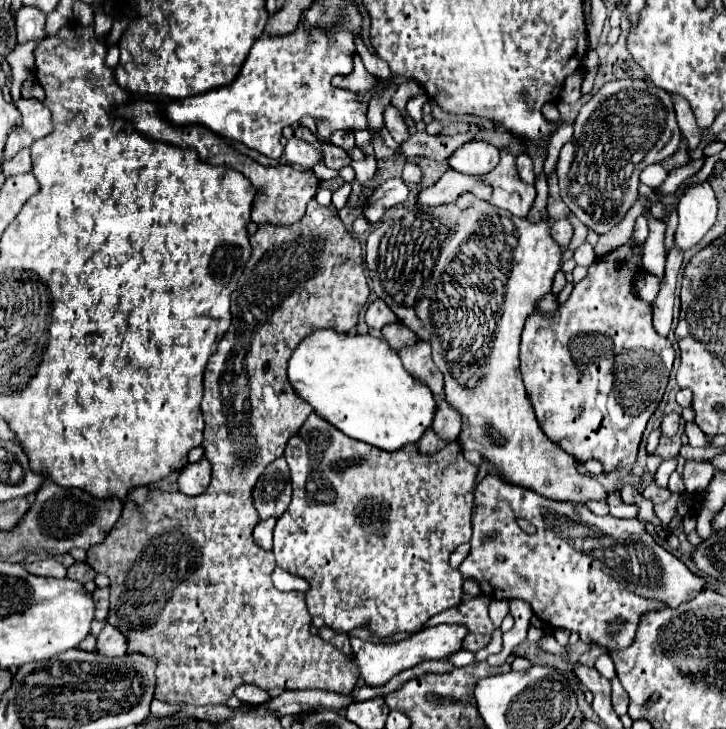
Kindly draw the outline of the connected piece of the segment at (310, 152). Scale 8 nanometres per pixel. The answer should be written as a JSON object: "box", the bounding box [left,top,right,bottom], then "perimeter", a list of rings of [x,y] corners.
{"box":[284,138,322,168],"perimeter":[[[290,138],[284,146],[284,156],[288,162],[298,162],[302,166],[312,168],[316,162],[322,162],[322,154],[308,142],[300,138]]]}

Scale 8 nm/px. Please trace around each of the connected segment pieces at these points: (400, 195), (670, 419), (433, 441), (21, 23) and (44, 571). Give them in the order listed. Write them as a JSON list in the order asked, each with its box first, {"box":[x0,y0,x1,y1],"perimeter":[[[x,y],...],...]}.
[{"box":[364,178,408,224],"perimeter":[[[390,178],[386,182],[382,182],[370,196],[368,196],[368,202],[364,206],[364,216],[376,224],[382,214],[386,210],[390,210],[392,206],[396,204],[402,204],[406,198],[408,198],[408,186],[404,184],[402,178]]]},{"box":[660,412,680,436],"perimeter":[[[668,412],[668,414],[664,416],[660,428],[662,428],[662,434],[664,434],[664,436],[674,436],[674,434],[678,434],[678,430],[680,430],[680,414],[678,414],[678,412]]]},{"box":[418,428,448,452],"perimeter":[[[430,428],[430,432],[426,432],[426,436],[422,436],[422,440],[418,442],[418,448],[420,448],[420,452],[436,452],[436,450],[440,450],[442,446],[446,446],[448,442],[444,442],[444,440],[438,440],[438,436],[436,436],[436,432]]]},{"box":[14,6,46,42],"perimeter":[[[22,6],[18,12],[14,12],[14,22],[16,22],[18,42],[28,42],[28,40],[34,40],[34,38],[44,38],[46,14],[38,12],[38,8]]]},{"box":[24,558,66,578],"perimeter":[[[52,558],[38,560],[32,564],[24,564],[24,568],[34,576],[46,576],[46,578],[64,578],[66,576],[66,568]]]}]

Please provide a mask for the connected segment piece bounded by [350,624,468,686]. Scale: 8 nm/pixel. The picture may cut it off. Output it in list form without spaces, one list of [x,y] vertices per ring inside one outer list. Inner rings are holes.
[[[440,624],[434,628],[426,628],[416,632],[402,642],[394,644],[376,644],[376,642],[362,642],[358,638],[350,638],[354,650],[354,662],[360,668],[360,676],[370,686],[384,686],[396,674],[414,668],[424,660],[448,660],[452,654],[462,650],[462,642],[468,636],[468,628],[464,624]]]

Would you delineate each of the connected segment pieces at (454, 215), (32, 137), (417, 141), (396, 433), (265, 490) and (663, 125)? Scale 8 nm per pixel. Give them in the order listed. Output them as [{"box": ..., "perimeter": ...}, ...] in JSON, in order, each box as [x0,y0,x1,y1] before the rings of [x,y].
[{"box":[366,192,606,504],"perimeter":[[[464,192],[454,204],[418,210],[418,214],[418,220],[394,220],[392,210],[368,236],[366,266],[372,278],[372,292],[384,300],[420,340],[432,346],[434,364],[446,380],[446,400],[462,414],[462,432],[458,436],[462,450],[480,452],[500,468],[510,484],[530,488],[544,498],[578,504],[604,500],[606,490],[602,484],[578,474],[574,456],[566,454],[542,432],[520,378],[518,348],[522,328],[534,314],[538,302],[552,290],[554,276],[562,266],[562,248],[550,238],[550,224],[530,224],[526,218],[512,216],[486,200],[470,196],[470,192]]]},{"box":[4,98,52,158],"perimeter":[[[20,98],[16,102],[16,108],[20,110],[22,118],[14,130],[10,130],[10,136],[6,140],[4,158],[14,156],[22,148],[30,148],[36,140],[44,138],[52,132],[50,122],[50,110],[36,98]]]},{"box":[394,132,472,160],"perimeter":[[[416,132],[410,136],[410,140],[402,142],[400,148],[394,152],[394,158],[414,158],[414,156],[424,156],[432,160],[446,160],[450,154],[454,154],[462,144],[472,140],[472,134],[456,134],[456,136],[430,136],[426,132]]]},{"box":[288,328,436,450],"perimeter":[[[330,328],[314,330],[314,334],[306,336],[292,352],[288,360],[288,380],[294,388],[294,392],[306,400],[314,412],[326,422],[330,422],[334,428],[338,428],[342,434],[366,442],[370,446],[382,448],[382,450],[398,450],[404,444],[418,442],[426,428],[432,426],[434,410],[436,410],[436,398],[432,392],[416,382],[402,366],[402,360],[398,352],[394,352],[386,340],[376,338],[372,334],[338,334]]]},{"box":[254,458,292,520],"perimeter":[[[276,458],[264,474],[258,478],[254,488],[254,506],[262,520],[282,516],[292,500],[292,478],[284,458]]]},{"box":[556,80,680,234],"perimeter":[[[614,80],[604,84],[580,108],[574,136],[560,150],[556,174],[560,196],[574,216],[596,234],[610,232],[638,200],[638,176],[650,164],[670,158],[680,144],[672,98],[650,80]]]}]

